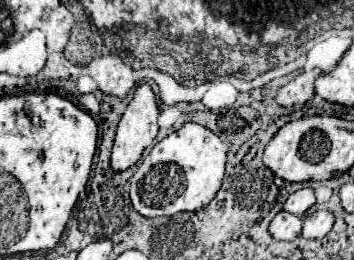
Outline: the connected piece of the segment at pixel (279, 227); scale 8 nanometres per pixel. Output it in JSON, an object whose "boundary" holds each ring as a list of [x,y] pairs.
{"boundary":[[[279,212],[271,224],[269,224],[269,234],[275,240],[283,240],[283,242],[293,242],[299,234],[301,234],[301,218],[297,218],[295,214],[285,214]]]}

